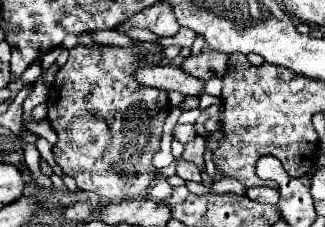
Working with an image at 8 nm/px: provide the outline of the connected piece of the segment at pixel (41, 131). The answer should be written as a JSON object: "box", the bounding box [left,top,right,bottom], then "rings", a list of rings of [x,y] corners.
{"box":[26,120,56,144],"rings":[[[28,120],[26,122],[26,128],[30,130],[30,132],[36,132],[38,136],[42,136],[42,138],[46,138],[50,144],[56,144],[56,132],[52,130],[52,126],[46,122],[46,120],[42,120],[42,122],[36,122],[36,120]]]}

